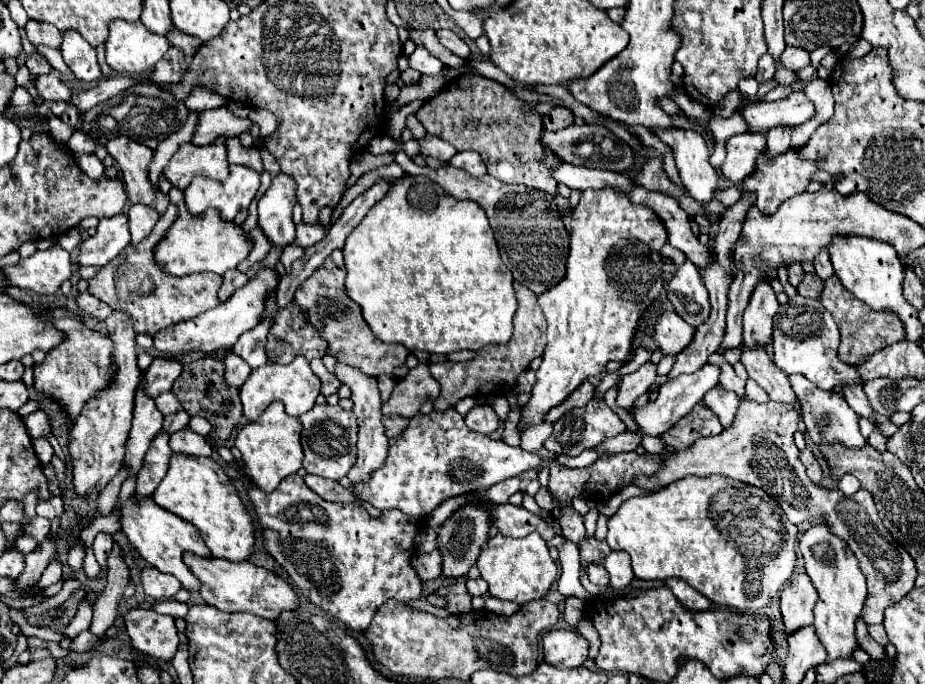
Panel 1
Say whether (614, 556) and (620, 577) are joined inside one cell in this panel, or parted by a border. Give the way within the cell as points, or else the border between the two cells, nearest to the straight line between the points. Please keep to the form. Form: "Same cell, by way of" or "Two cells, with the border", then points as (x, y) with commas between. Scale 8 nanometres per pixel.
Same cell, by way of (617, 567)

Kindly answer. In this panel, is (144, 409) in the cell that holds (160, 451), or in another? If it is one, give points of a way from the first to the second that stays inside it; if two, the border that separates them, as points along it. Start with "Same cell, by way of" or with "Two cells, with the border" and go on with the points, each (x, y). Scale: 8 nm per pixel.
Two cells, with the border (136, 477), (139, 469), (142, 469), (143, 459), (150, 449), (151, 441), (154, 441), (155, 435), (159, 431), (162, 431)

